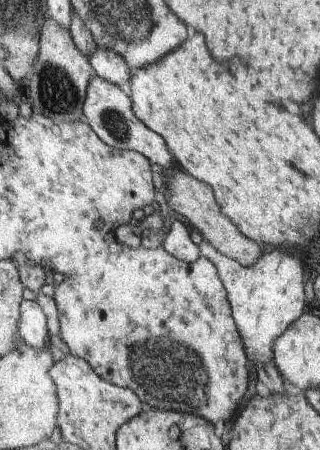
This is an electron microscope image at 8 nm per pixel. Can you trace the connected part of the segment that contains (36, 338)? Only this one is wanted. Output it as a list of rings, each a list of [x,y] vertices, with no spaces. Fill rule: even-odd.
[[[37,299],[23,300],[20,317],[20,335],[35,349],[49,350],[51,332],[47,316]]]

